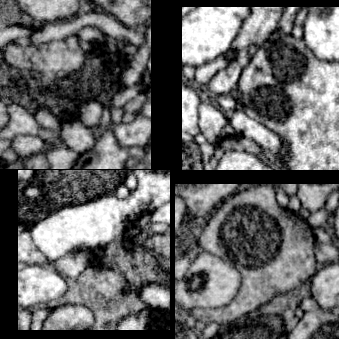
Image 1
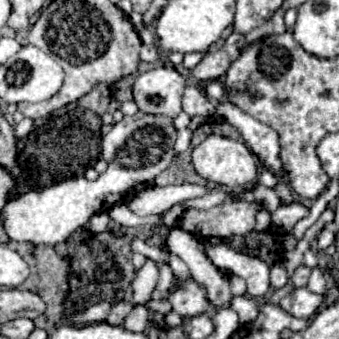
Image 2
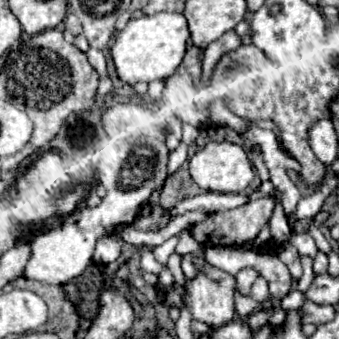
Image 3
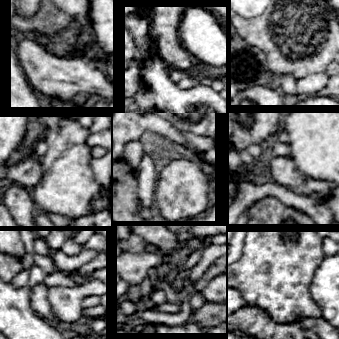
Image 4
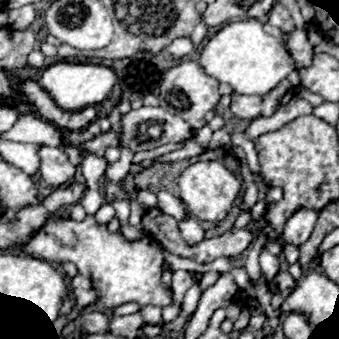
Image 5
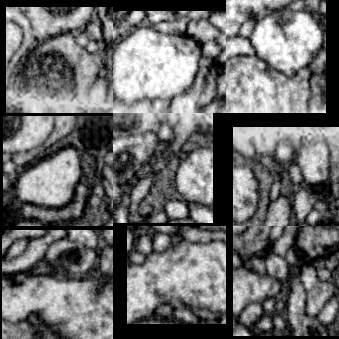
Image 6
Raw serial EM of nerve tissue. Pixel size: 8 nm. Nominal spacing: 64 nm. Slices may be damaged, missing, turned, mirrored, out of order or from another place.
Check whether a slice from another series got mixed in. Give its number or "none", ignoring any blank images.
none

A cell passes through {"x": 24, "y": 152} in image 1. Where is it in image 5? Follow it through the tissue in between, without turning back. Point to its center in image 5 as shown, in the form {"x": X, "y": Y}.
{"x": 123, "y": 272}

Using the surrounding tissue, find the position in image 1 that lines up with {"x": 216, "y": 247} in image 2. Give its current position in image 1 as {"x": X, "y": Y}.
{"x": 48, "y": 83}

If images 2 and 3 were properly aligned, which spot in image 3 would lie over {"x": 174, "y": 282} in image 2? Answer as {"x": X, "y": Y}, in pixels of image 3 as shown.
{"x": 194, "y": 297}

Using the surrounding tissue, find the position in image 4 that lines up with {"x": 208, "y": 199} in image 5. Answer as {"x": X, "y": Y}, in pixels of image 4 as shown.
{"x": 176, "y": 198}

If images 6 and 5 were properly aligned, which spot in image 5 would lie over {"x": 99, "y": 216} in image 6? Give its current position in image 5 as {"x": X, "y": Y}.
{"x": 93, "y": 144}

